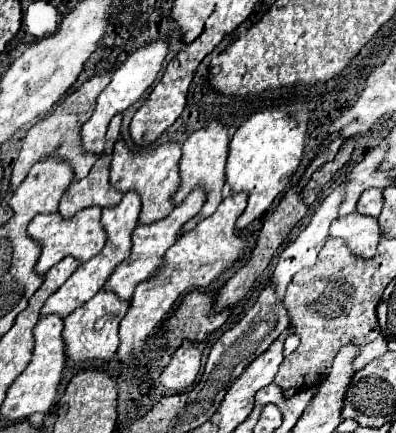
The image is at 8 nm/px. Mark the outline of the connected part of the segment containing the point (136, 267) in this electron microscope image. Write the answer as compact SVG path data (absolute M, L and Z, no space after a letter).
M195 189L195 191L191 191L189 197L187 197L179 207L175 207L165 219L155 221L155 223L151 223L151 225L137 225L135 231L133 231L131 255L113 269L113 273L107 277L107 281L105 281L105 285L103 285L103 291L111 291L111 293L115 293L119 299L129 301L131 295L133 295L135 285L141 283L141 281L145 281L145 279L149 279L149 277L155 273L155 269L163 263L163 261L161 261L161 259L163 259L163 253L177 241L179 231L181 231L181 225L183 225L187 219L191 219L195 213L199 213L203 201L205 201L203 193L199 193L199 189Z

